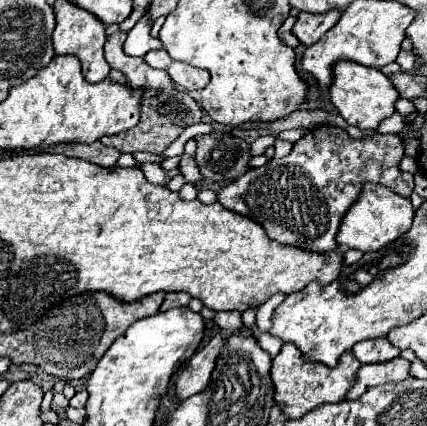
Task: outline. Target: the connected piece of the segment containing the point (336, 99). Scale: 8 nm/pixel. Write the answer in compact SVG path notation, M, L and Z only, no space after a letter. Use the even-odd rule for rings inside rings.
M341 61L333 67L333 85L329 89L331 103L337 107L339 115L349 123L359 127L361 131L377 129L379 123L395 113L395 101L399 99L397 89L389 83L389 77L379 69L369 69L365 65L357 65L353 61Z

